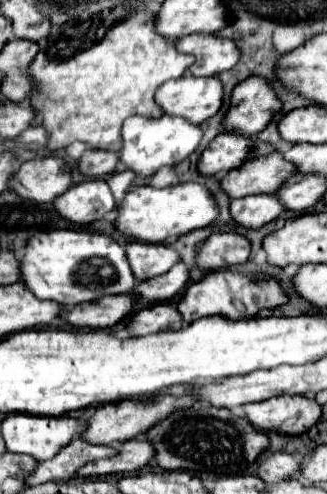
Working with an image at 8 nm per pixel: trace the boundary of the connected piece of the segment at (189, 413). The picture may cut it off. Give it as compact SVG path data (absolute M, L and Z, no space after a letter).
M203 403L175 411L165 421L151 427L149 441L157 449L155 459L159 467L169 471L211 473L217 477L247 473L257 457L271 447L267 433L257 431L249 421L233 415L229 409L209 407Z

